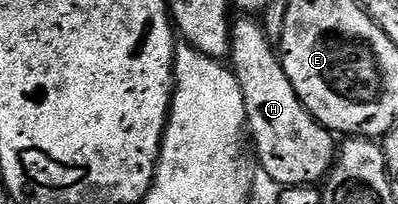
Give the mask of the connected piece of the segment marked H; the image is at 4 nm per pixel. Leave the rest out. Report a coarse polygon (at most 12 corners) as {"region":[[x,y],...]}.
{"region":[[255,18],[231,26],[246,131],[279,186],[315,186],[337,140]]}

